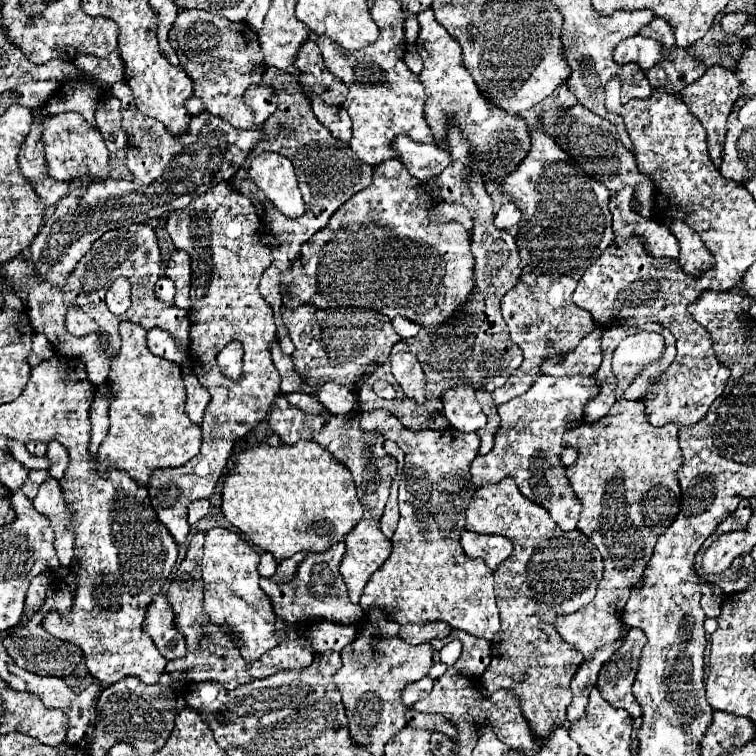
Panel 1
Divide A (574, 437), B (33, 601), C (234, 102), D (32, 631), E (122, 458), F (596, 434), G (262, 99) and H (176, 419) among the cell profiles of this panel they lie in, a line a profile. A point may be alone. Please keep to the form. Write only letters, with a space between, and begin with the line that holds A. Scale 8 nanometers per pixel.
A F
B
C
D
E H
G

